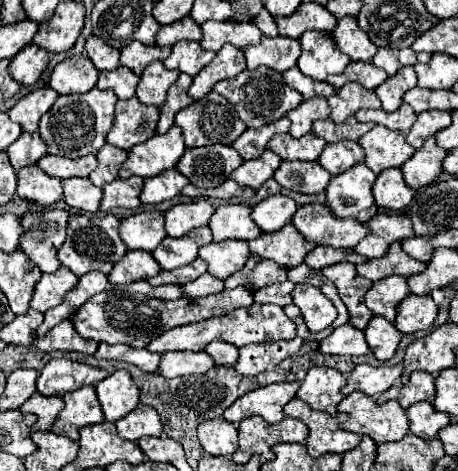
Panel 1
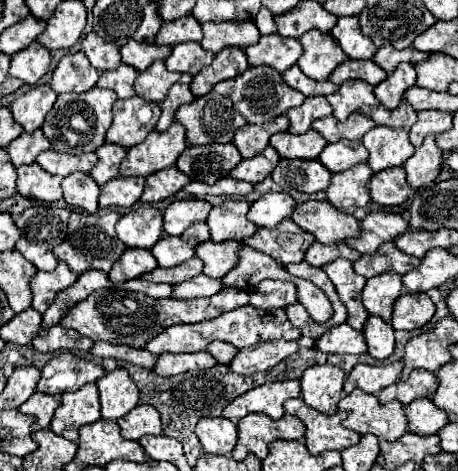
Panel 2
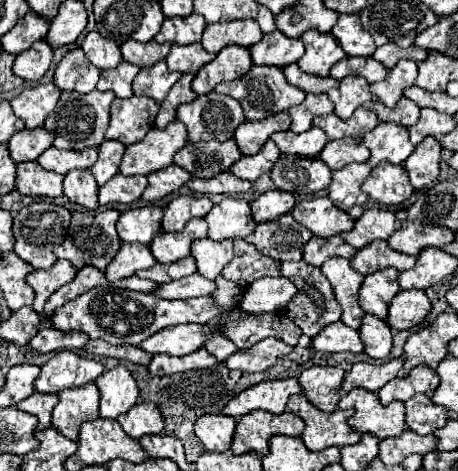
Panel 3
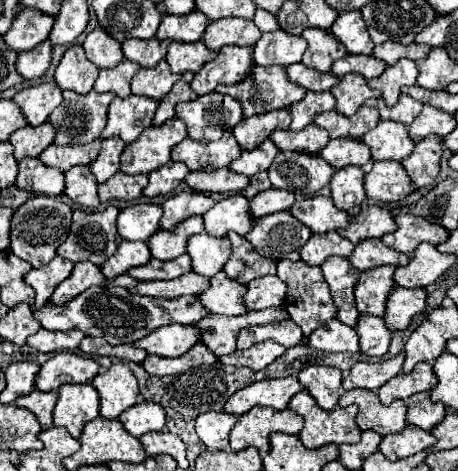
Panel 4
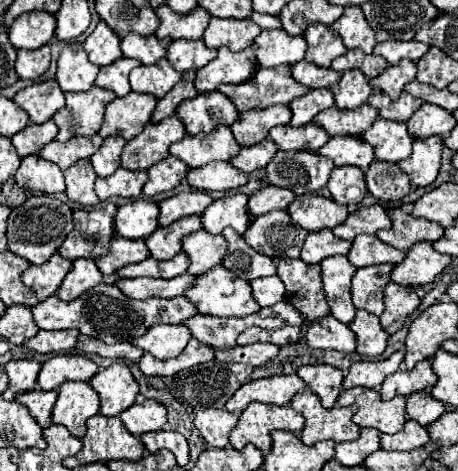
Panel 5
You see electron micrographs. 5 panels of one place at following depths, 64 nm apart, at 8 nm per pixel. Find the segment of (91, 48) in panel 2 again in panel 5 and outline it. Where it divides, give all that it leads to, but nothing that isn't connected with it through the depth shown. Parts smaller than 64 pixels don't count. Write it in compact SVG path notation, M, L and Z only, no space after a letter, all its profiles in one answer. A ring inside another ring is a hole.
M98 22L94 32L84 40L84 50L88 52L90 62L98 66L112 64L122 56L118 34L112 32L112 28L104 22Z

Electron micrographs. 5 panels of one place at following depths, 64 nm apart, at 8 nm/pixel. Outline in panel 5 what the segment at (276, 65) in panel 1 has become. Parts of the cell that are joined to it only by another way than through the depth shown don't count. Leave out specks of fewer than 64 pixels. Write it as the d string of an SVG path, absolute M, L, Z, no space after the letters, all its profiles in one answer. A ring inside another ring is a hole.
M262 30L256 38L258 64L262 68L274 68L282 64L296 64L304 58L306 40L304 36L290 36L284 30Z

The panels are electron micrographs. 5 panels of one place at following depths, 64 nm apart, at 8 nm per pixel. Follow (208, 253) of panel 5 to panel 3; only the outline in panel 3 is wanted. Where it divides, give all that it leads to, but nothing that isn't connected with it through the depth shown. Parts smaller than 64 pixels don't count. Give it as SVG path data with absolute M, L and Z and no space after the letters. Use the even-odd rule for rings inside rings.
M200 238L192 242L190 252L196 258L198 272L214 280L222 272L222 268L232 260L232 240L216 242L210 238Z

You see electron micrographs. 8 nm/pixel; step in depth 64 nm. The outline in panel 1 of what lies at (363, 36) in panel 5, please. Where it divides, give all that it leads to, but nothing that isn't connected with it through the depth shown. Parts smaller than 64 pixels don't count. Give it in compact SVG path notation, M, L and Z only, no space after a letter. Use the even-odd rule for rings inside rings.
M344 16L338 20L338 26L332 30L332 38L338 44L338 48L350 56L350 60L358 62L370 62L372 56L376 54L376 46L368 40L368 36L360 30L356 18Z

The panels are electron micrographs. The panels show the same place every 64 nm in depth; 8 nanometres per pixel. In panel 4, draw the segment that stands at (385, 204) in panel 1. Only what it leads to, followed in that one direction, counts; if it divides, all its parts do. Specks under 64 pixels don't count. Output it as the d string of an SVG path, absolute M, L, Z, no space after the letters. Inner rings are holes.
M374 162L366 174L364 190L368 198L380 202L398 202L412 192L412 180L400 162Z

